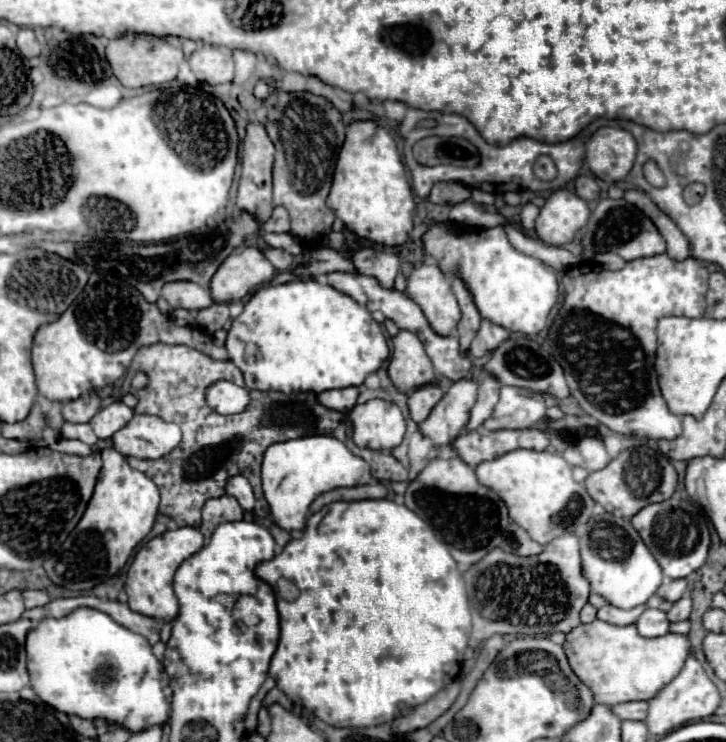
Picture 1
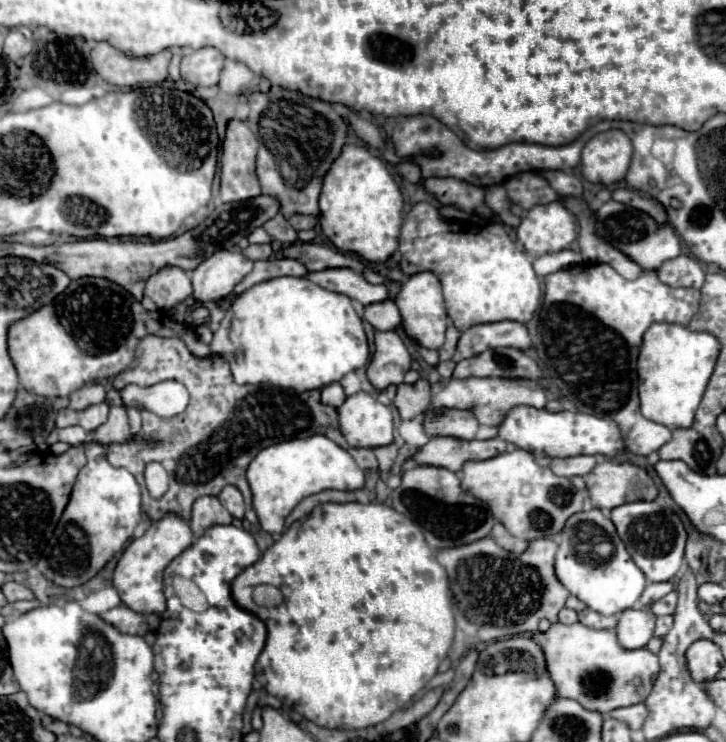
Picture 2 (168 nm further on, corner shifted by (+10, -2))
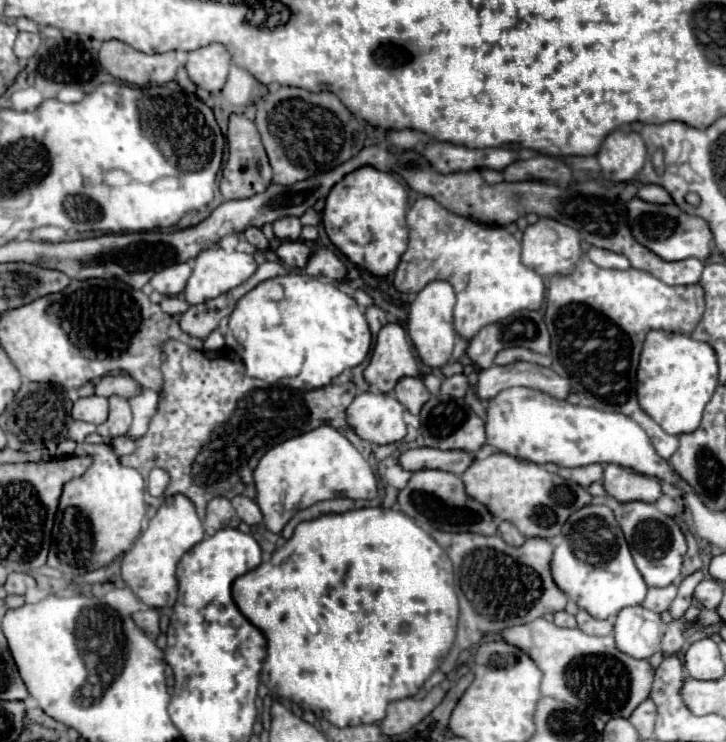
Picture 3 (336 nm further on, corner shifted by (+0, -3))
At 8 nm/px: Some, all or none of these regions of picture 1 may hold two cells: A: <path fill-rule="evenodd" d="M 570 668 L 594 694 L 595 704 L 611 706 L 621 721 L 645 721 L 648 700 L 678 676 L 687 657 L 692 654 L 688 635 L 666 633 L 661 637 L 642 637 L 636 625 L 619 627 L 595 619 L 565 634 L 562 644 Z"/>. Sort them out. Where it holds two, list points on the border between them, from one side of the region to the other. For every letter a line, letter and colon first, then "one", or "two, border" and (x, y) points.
A: two, border (647, 701), (631, 700), (618, 702), (611, 706)

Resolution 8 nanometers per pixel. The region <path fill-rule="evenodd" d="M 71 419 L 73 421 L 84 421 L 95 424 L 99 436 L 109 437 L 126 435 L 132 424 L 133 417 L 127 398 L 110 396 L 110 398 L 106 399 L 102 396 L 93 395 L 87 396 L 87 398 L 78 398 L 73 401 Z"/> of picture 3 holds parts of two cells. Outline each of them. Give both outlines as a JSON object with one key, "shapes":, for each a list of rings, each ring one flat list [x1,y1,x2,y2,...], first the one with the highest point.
{"shapes":[[[87,396,73,401,71,419,95,424,97,427,108,420,109,402,102,396]],[[110,396,108,420,97,426,99,436,109,437,126,435,132,424,132,412,127,398]]]}

